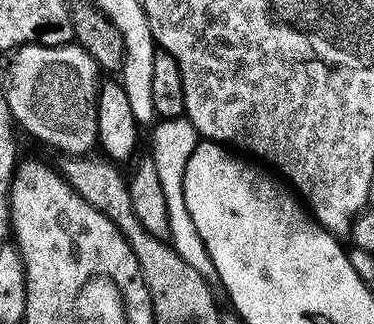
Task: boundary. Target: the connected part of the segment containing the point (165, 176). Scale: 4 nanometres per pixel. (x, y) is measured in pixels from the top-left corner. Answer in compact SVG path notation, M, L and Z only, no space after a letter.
M184 117L159 119L154 124L151 133L149 156L156 163L161 190L165 193L166 212L169 213L170 247L180 255L182 261L187 262L193 269L197 269L197 273L205 277L205 281L212 289L218 288L220 286L219 274L209 257L209 249L205 249L205 241L201 241L201 233L197 233L197 225L193 225L193 216L189 213L189 209L185 209L185 167L189 162L189 157L194 153L194 147L201 141L199 131Z

